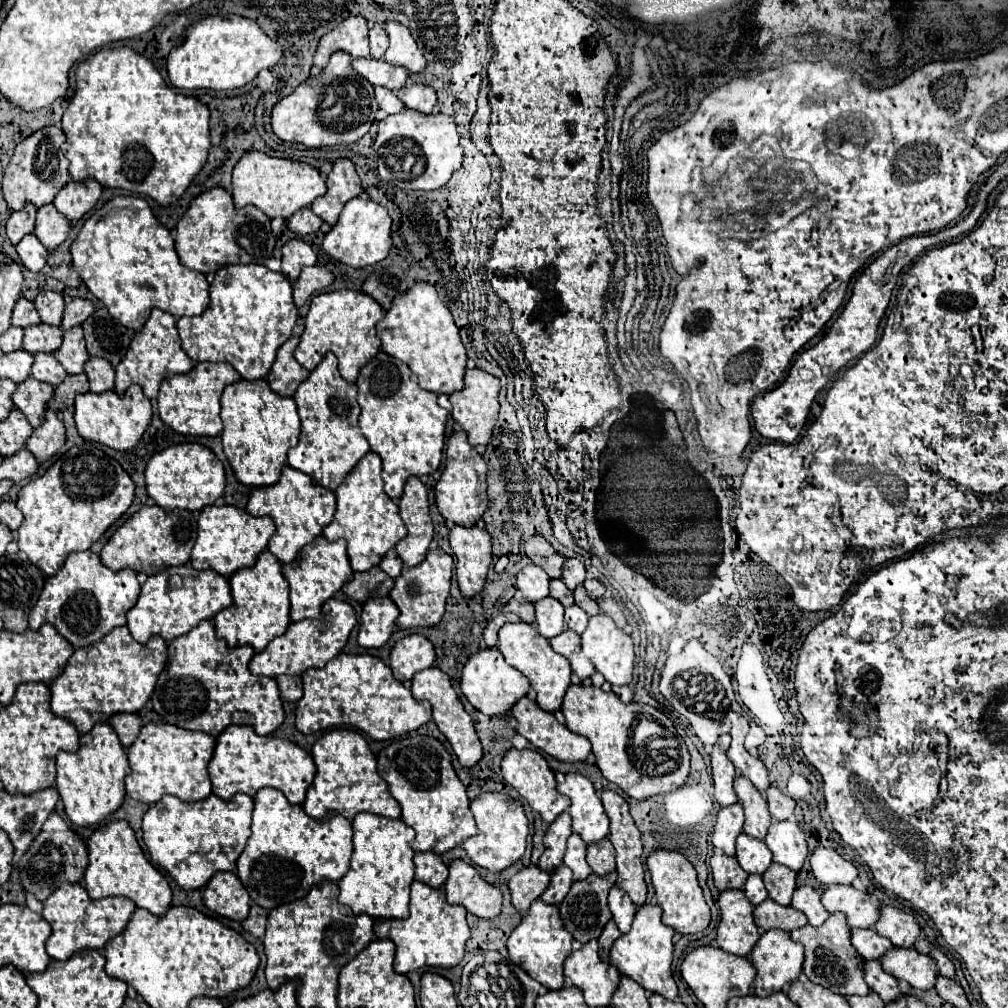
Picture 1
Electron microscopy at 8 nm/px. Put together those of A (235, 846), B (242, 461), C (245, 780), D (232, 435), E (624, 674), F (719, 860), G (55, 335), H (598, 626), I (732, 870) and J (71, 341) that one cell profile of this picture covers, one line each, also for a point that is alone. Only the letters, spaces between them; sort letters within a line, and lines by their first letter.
A
B D
C
E H
F I
G
J

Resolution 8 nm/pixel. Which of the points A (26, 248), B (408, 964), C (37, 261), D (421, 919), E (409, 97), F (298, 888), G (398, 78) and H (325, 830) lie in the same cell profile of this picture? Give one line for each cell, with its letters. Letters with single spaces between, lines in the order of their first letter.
A C
B D
E
F H
G

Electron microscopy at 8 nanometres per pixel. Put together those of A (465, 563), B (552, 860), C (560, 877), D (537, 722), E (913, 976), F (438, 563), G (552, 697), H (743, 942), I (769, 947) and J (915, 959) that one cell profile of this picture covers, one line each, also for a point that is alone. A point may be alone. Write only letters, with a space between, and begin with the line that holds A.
A
B
C
D
E J
F
G
H
I

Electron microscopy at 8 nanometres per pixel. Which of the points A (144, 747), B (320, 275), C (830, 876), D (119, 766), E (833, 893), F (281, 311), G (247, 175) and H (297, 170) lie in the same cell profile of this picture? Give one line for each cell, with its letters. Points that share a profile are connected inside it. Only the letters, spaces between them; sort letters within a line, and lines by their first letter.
A
B
C
D
E
F
G H

